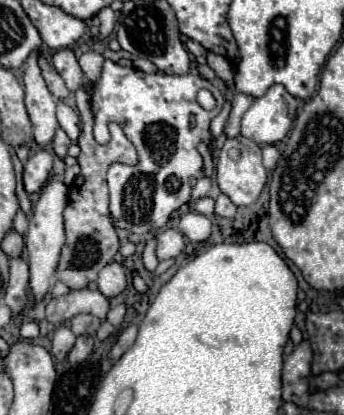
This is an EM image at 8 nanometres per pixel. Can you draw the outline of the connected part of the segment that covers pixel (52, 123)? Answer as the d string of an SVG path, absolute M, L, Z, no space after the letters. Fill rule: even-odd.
M35 49L29 59L25 61L25 75L23 75L23 83L25 83L25 107L27 107L27 115L33 123L33 135L37 145L45 147L53 135L57 125L55 119L55 97L49 93L43 75L41 75L41 67L39 67L39 57L41 57L41 49Z

